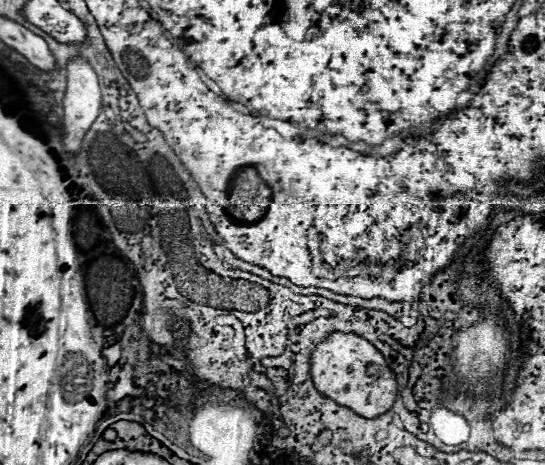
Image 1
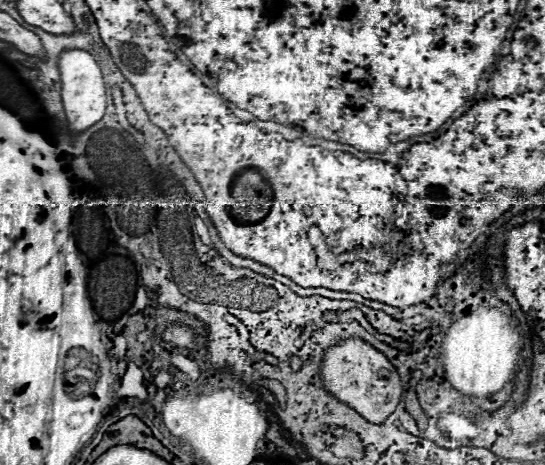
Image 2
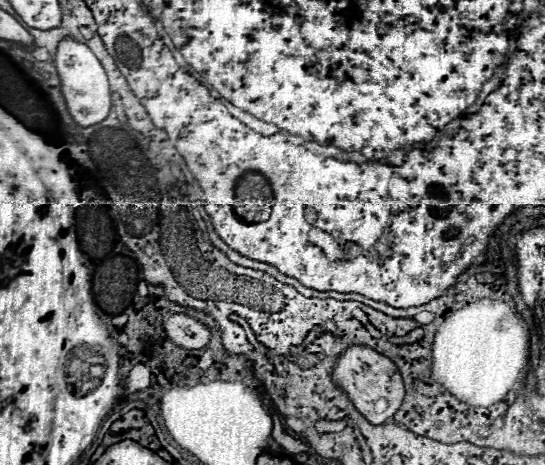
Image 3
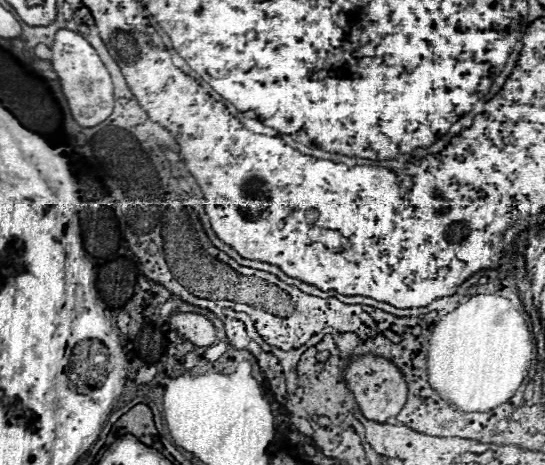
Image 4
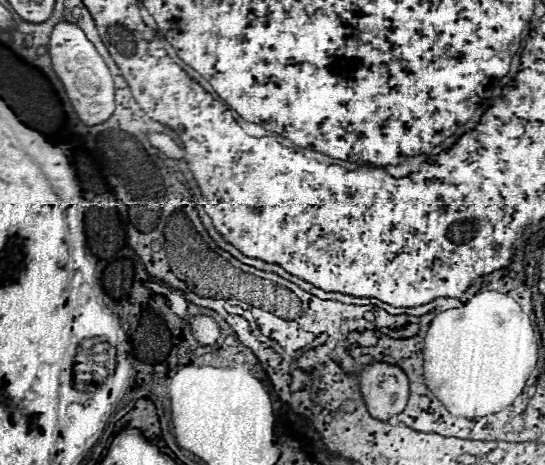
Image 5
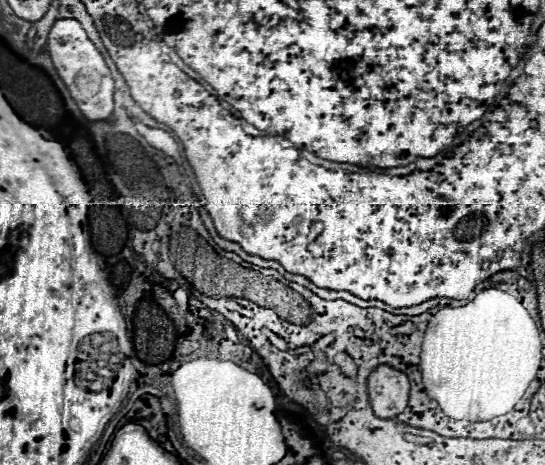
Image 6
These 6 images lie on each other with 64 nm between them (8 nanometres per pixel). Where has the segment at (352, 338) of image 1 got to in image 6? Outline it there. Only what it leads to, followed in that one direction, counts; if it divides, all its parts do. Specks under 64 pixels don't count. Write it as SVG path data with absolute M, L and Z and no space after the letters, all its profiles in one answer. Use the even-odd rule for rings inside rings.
M382 364L368 376L368 394L374 414L378 418L392 418L408 406L410 384L404 372Z

